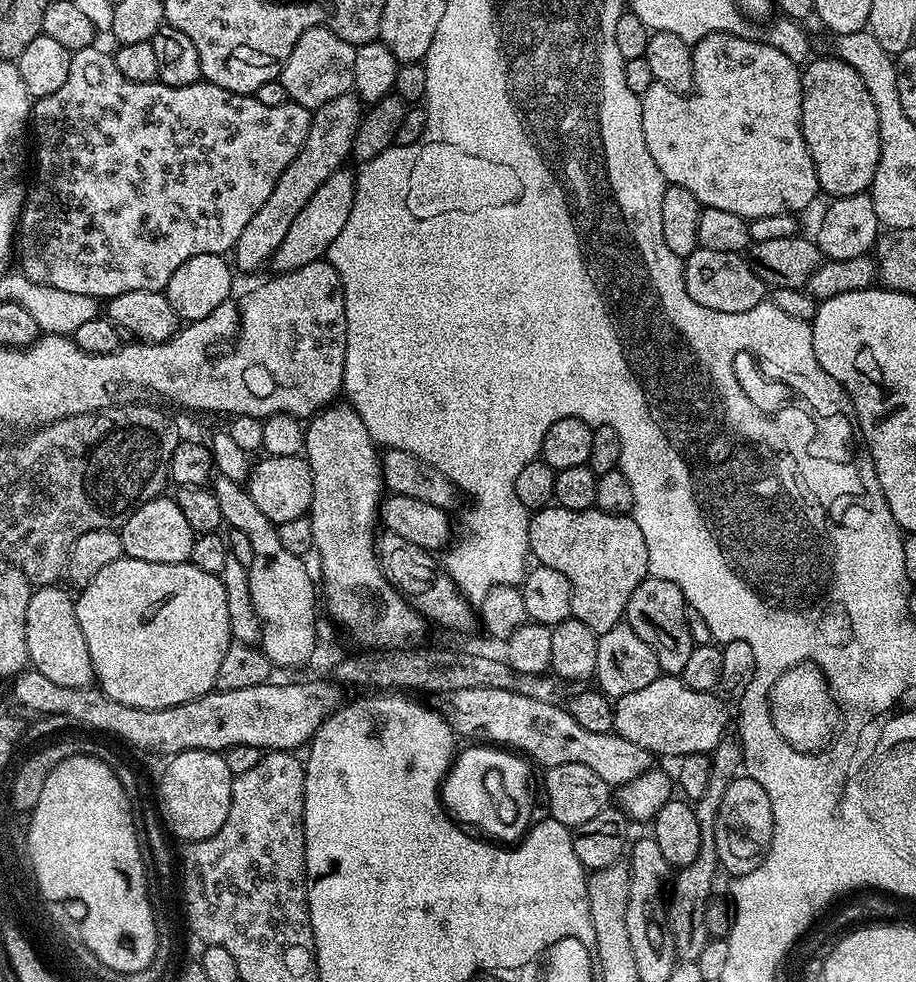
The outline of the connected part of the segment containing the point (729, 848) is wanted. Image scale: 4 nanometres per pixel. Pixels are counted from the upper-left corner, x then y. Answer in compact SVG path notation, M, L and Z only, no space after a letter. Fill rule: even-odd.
M741 774L726 786L722 806L718 806L716 823L716 859L719 867L729 872L729 877L745 876L766 858L774 834L774 814L766 790L746 774Z

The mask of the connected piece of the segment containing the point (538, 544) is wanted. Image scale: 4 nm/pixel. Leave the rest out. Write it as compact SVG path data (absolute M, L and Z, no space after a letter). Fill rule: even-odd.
M559 506L533 511L528 518L528 550L537 565L545 564L550 566L550 570L558 570L558 574L566 574L572 591L572 616L597 634L610 630L625 619L630 594L634 594L634 590L638 590L638 586L650 575L646 538L642 538L638 522L631 515L606 514L597 507L581 512Z

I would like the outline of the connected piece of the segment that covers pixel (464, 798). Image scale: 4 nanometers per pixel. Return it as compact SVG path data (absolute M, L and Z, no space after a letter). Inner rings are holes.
M500 746L472 747L476 748L468 748L465 752L463 749L453 759L452 766L442 781L442 803L445 809L461 825L493 841L507 841L504 839L511 832L516 838L523 837L533 819L529 761L521 758L515 751L505 750Z

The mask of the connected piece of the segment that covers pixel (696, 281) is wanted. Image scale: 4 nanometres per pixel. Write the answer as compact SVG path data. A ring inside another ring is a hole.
M697 247L684 260L684 281L686 294L690 294L690 298L694 298L698 306L706 306L710 310L726 314L754 310L754 306L765 303L766 300L766 285L762 278L758 278L758 274L754 274L747 259L739 252Z

